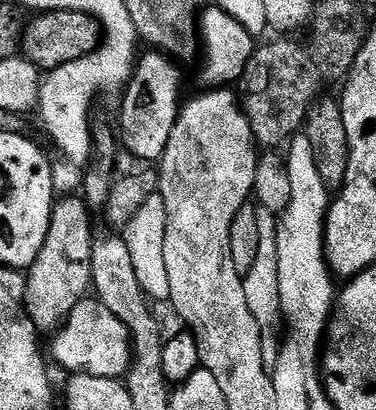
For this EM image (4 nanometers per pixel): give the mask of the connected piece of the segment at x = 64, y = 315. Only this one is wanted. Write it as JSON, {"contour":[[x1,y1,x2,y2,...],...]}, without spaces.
{"contour":[[60,196,51,213,51,226,41,255,26,270,27,286,21,304,27,310,27,318,40,334,54,334,63,328,73,307,88,296,91,284,91,260,93,259,93,232,91,233,93,210,82,196]]}

